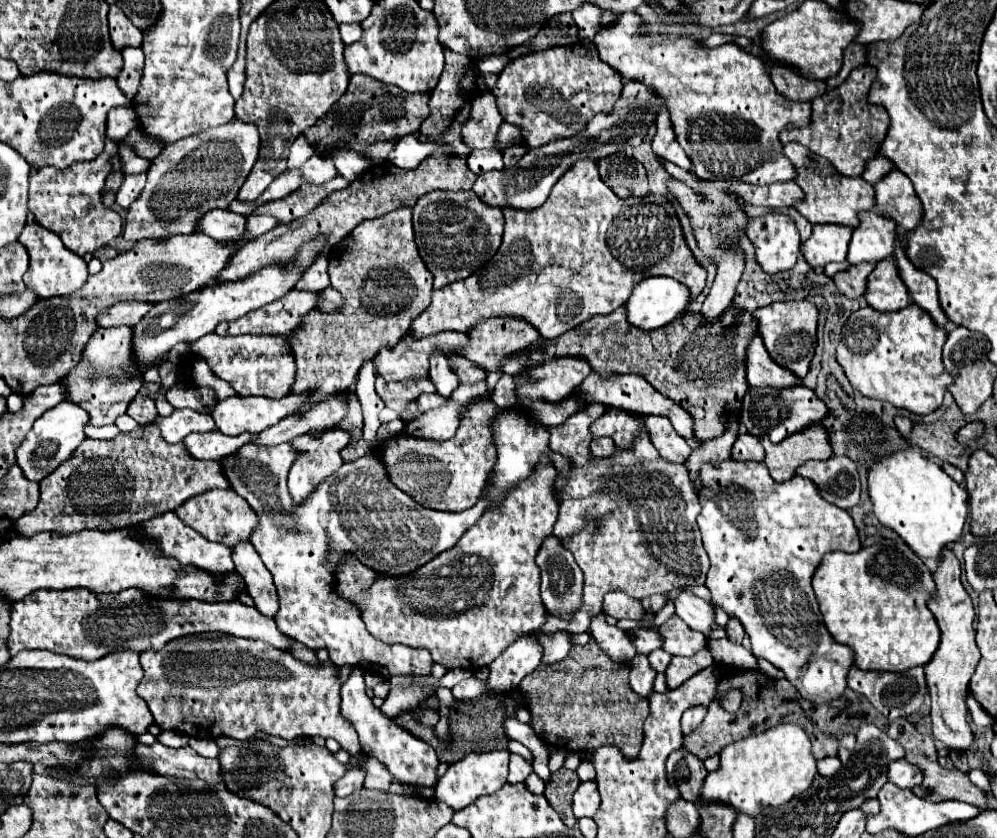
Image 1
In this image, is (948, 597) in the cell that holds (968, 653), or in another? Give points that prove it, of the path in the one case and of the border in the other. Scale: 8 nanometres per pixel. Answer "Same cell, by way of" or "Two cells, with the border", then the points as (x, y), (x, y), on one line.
Same cell, by way of (954, 625)

